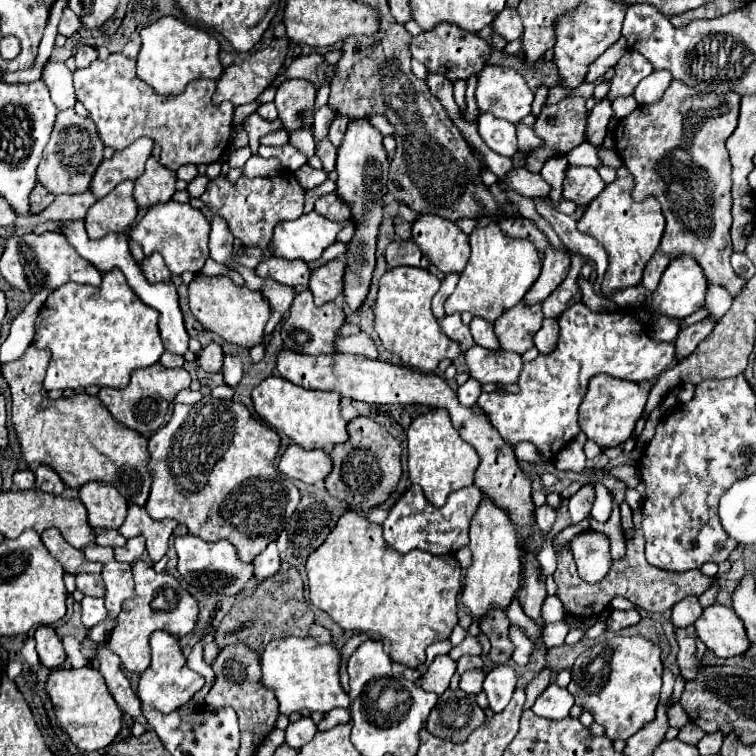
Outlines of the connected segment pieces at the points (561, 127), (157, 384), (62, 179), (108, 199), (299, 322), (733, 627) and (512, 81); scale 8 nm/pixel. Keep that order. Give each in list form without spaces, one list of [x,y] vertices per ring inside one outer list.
[[[569,96],[557,104],[545,106],[541,110],[541,114],[537,116],[537,122],[533,124],[535,134],[543,140],[543,144],[529,152],[525,158],[525,168],[539,174],[539,170],[543,168],[543,164],[553,158],[553,156],[563,156],[569,150],[573,150],[575,146],[579,146],[581,142],[585,142],[585,122],[587,122],[587,110],[585,110],[585,98],[579,96]]]
[[[157,362],[153,366],[135,370],[131,374],[131,382],[125,388],[117,390],[117,388],[103,386],[97,396],[117,422],[125,424],[127,428],[131,428],[143,436],[151,436],[163,426],[169,404],[173,402],[177,392],[181,392],[183,388],[189,388],[189,384],[191,384],[191,376],[185,368],[165,368],[163,364]]]
[[[75,110],[59,112],[49,144],[43,150],[43,160],[39,164],[39,182],[55,196],[59,194],[81,194],[89,190],[93,174],[103,160],[103,142],[97,136],[91,118],[79,118]]]
[[[125,180],[89,208],[85,228],[91,240],[99,240],[107,232],[127,232],[135,216],[137,202],[133,198],[133,182]]]
[[[303,290],[295,296],[289,316],[283,322],[281,338],[287,350],[299,352],[299,354],[337,354],[335,340],[339,338],[339,328],[345,324],[345,312],[335,302],[327,302],[323,306],[313,304],[313,294],[309,290]]]
[[[707,606],[703,616],[695,622],[695,628],[707,648],[713,650],[719,658],[745,654],[751,646],[743,620],[735,614],[733,608],[727,606]]]
[[[487,64],[479,72],[477,104],[481,112],[491,112],[495,118],[517,124],[531,114],[533,90],[513,68]]]

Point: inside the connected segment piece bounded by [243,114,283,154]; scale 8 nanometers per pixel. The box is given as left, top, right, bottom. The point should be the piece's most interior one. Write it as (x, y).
(256, 127)

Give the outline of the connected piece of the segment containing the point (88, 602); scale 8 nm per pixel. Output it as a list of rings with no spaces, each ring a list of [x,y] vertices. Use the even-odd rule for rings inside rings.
[[[83,598],[81,606],[83,606],[83,618],[81,620],[83,620],[83,626],[87,630],[107,618],[107,608],[103,604],[103,598]]]

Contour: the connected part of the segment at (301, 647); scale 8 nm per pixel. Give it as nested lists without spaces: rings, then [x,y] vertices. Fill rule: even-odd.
[[[311,636],[273,640],[261,652],[263,686],[275,692],[279,700],[279,712],[285,716],[299,710],[325,714],[331,708],[349,708],[351,700],[339,684],[339,666],[339,650],[333,644],[319,644]]]

